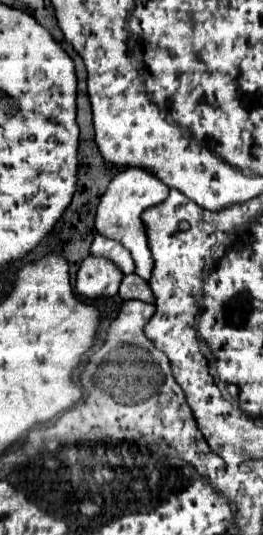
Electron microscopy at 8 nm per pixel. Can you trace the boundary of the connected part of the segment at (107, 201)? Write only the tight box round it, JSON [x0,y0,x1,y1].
[96,170,170,280]

